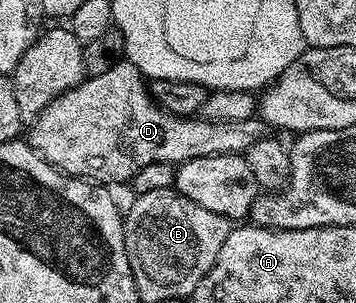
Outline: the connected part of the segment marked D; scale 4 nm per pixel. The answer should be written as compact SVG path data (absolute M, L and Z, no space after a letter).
M120 60L108 72L87 77L76 88L61 94L33 123L34 131L28 135L31 146L44 160L74 178L85 178L99 184L129 183L138 171L148 164L161 162L187 162L200 156L245 155L258 141L267 137L268 127L255 116L243 122L211 122L209 118L191 116L181 118L160 108L150 94L147 79L128 61Z

